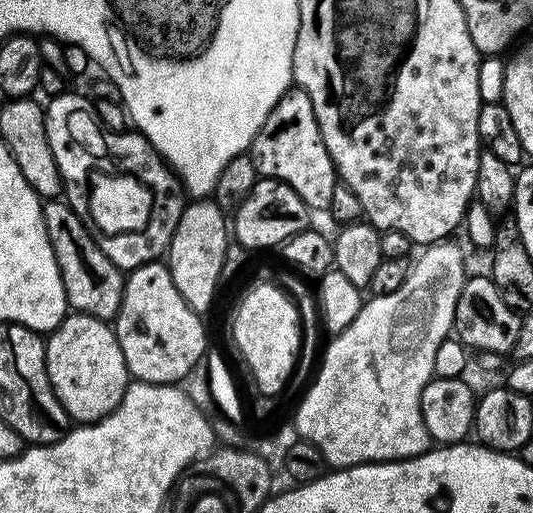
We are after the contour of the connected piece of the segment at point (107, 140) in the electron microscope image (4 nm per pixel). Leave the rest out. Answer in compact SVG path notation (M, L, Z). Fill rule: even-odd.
M101 126L101 149L97 151L97 147L89 147L85 149L85 173L81 179L81 185L89 185L89 177L91 175L101 175L101 177L111 177L111 179L131 179L135 181L147 195L149 195L149 213L151 215L159 215L159 217L170 217L171 211L163 205L163 199L169 201L181 194L182 182L172 166L167 162L165 155L155 146L152 139L144 133L139 133L139 157L137 163L125 163L125 143L123 137L135 137L138 134L133 129L114 129L111 127ZM121 145L121 149L119 149ZM119 151L123 155L121 159L121 167L119 167ZM155 167L165 181L159 182L157 176L153 175L151 169Z

